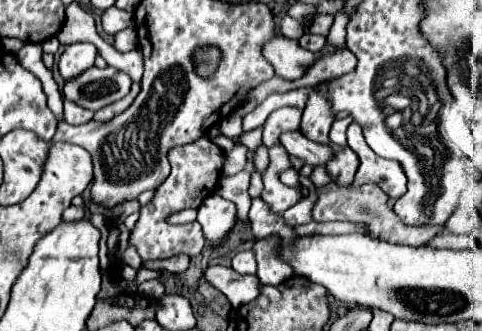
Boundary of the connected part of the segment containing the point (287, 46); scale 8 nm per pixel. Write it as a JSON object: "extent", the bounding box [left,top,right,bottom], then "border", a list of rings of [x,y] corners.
{"extent":[262,33,336,79],"border":[[[276,33],[262,47],[262,55],[276,69],[276,75],[284,79],[298,79],[306,73],[306,69],[324,53],[334,53],[336,47],[326,45],[320,53],[312,53],[300,47],[298,39],[288,39],[282,33]]]}

